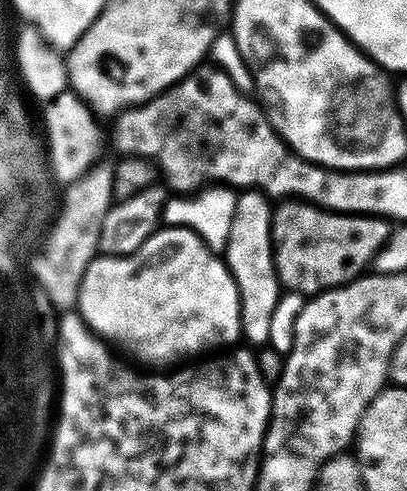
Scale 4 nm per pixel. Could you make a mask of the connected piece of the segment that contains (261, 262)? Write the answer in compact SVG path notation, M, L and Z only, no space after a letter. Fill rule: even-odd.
M259 190L237 193L232 207L228 241L224 243L222 257L240 293L240 332L256 348L263 347L270 336L270 316L282 293L276 270L272 266L272 216L269 199Z

